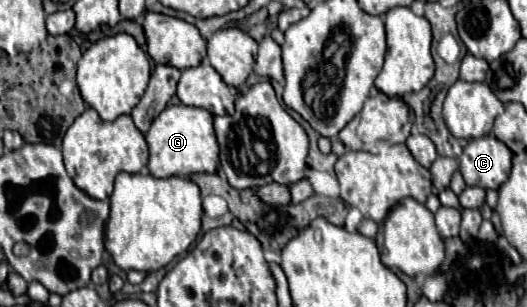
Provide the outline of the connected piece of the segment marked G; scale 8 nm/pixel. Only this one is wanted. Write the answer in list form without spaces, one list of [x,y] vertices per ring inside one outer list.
[[[185,104],[167,106],[151,124],[147,136],[149,144],[149,172],[155,178],[189,176],[193,172],[215,172],[219,162],[219,146],[213,132],[213,114],[203,108]]]

